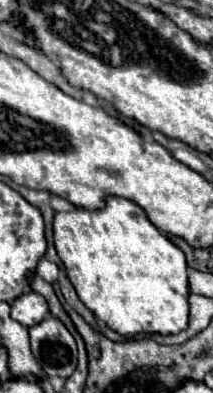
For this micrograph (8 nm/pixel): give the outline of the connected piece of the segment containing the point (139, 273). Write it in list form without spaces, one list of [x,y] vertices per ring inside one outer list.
[[[110,197],[106,205],[112,205],[112,209],[78,209],[72,213],[56,213],[54,217],[54,245],[78,297],[100,321],[120,335],[174,335],[184,331],[190,319],[190,283],[184,253],[160,233],[140,205],[122,197]]]

